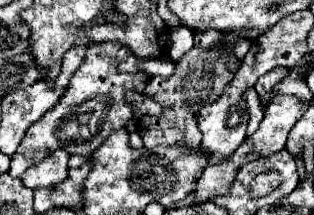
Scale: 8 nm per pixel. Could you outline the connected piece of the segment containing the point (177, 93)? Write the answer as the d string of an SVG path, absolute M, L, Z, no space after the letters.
M194 47L192 51L188 51L184 55L182 63L176 65L176 71L170 79L152 77L146 85L144 95L162 105L162 115L140 119L138 133L142 135L144 147L154 149L158 145L168 145L168 147L186 145L190 149L196 149L200 145L200 137L202 137L202 133L198 131L198 125L196 125L198 109L206 103L214 103L222 95L224 87L230 83L230 79L238 71L238 65L240 65L240 61L224 49L204 51L200 47Z

